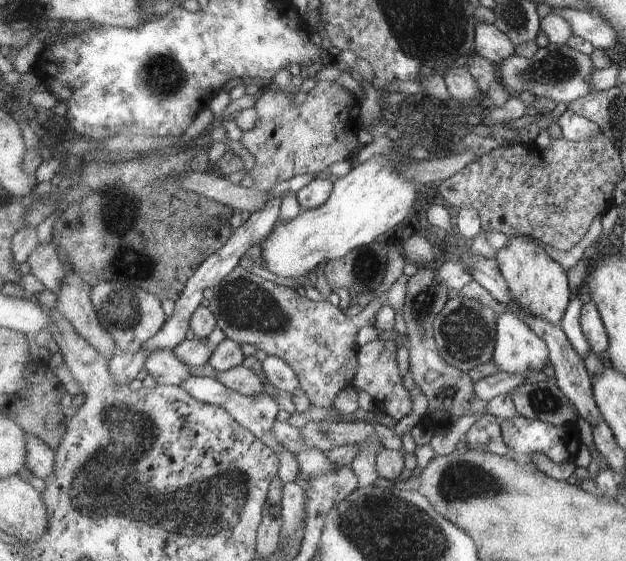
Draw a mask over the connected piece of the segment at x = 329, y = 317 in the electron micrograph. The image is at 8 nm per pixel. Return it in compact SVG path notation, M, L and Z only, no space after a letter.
M239 264L234 271L228 273L220 285L213 288L214 295L210 299L209 308L218 319L217 326L230 339L238 343L248 343L262 349L268 356L274 355L287 361L297 373L301 389L310 403L317 407L332 408L341 391L350 387L359 372L359 346L356 343L358 330L366 325L374 324L376 313L386 304L391 305L396 296L391 290L373 299L354 317L346 316L338 306L328 301L308 299L302 292L289 286L278 285L268 281L261 271L246 264Z

